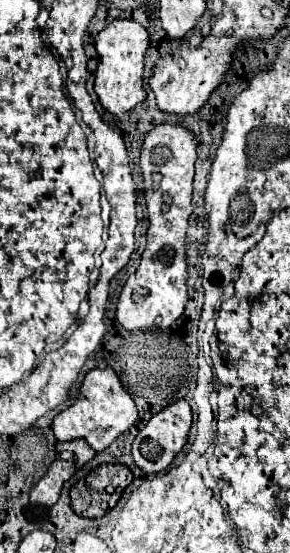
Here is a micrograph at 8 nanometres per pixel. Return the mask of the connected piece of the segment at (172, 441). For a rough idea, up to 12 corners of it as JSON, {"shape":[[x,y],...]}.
{"shape":[[165,406],[133,440],[133,460],[165,470],[185,446],[191,408]]}

